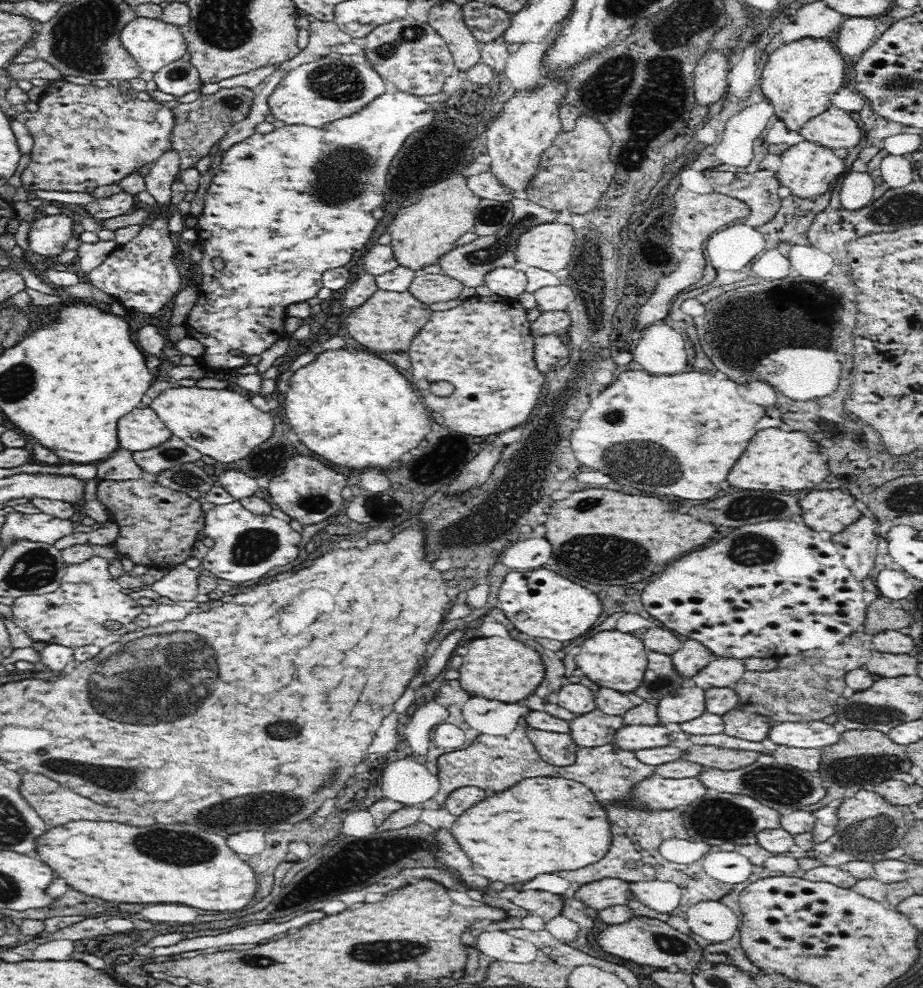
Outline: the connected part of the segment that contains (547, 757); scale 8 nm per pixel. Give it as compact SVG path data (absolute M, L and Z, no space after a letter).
M530 727L526 735L544 762L564 767L574 764L580 748L570 733L548 732Z

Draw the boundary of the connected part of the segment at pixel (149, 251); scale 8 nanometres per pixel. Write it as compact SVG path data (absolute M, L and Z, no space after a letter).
M169 204L166 216L154 220L152 224L142 227L137 237L126 244L118 246L104 260L100 267L89 273L90 282L109 294L114 300L123 305L129 313L156 314L160 312L182 288L182 276L172 262L174 244L170 239L168 220L178 206Z

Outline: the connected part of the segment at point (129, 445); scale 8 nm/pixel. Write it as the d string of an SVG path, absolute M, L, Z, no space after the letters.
M149 407L131 410L118 422L119 446L132 451L145 451L164 444L173 435L159 416Z

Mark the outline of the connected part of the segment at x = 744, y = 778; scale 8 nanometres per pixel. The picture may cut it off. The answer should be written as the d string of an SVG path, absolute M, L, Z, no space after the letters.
M761 754L754 764L744 768L726 771L715 768L706 768L698 774L698 778L707 789L730 794L744 794L754 800L776 810L780 816L787 816L792 812L804 809L820 802L826 796L826 789L822 786L824 777L819 773L808 772L780 764L772 754Z

